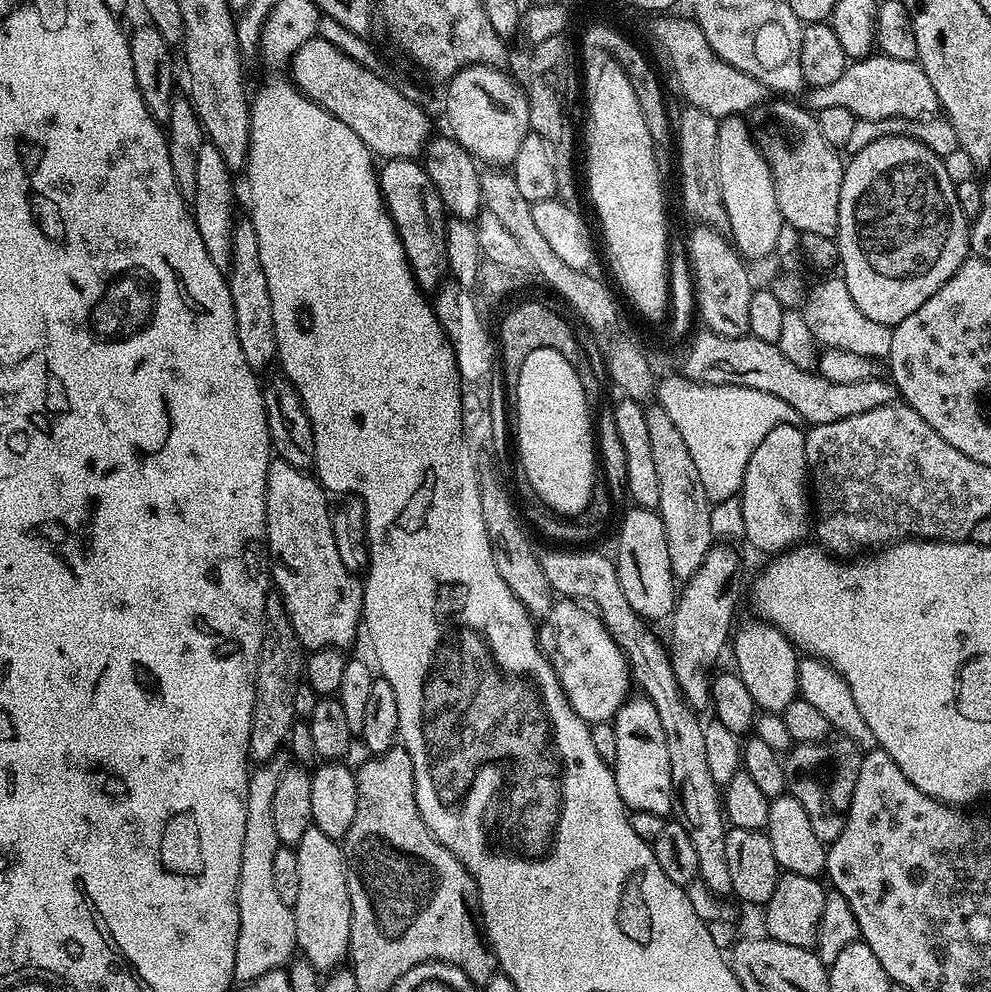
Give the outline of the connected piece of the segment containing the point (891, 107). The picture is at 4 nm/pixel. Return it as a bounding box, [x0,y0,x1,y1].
[810,54,940,122]

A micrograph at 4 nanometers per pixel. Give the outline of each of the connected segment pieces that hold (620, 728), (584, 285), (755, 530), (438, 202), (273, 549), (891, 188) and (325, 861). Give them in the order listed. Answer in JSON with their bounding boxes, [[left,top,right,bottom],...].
[[611,698,673,817],[480,166,610,310],[740,424,814,554],[379,160,449,290],[266,458,364,650],[834,134,970,326],[292,826,352,974]]

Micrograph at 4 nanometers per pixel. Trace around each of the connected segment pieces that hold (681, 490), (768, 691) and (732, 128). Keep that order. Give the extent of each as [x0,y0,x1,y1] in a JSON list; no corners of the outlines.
[[646,406,714,582],[730,622,801,714],[716,122,784,261]]

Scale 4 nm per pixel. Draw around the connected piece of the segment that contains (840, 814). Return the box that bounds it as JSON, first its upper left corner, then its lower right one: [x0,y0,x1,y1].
[787,738,861,846]

